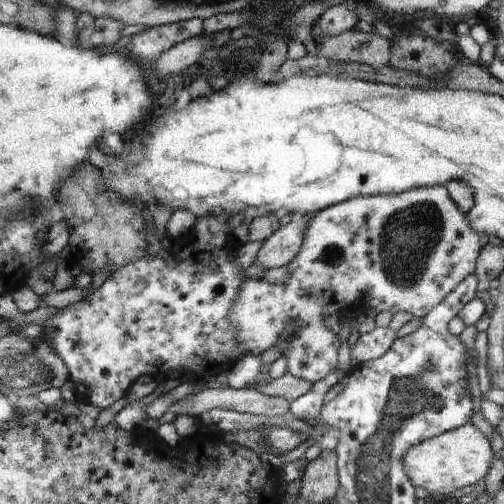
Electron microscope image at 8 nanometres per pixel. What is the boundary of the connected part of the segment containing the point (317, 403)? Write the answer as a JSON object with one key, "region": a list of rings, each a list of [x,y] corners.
{"region":[[[336,371],[326,376],[326,378],[319,380],[312,385],[312,388],[305,394],[296,397],[289,404],[289,410],[296,416],[296,418],[313,418],[317,419],[321,410],[323,409],[324,394],[330,388],[337,384],[338,374]]]}

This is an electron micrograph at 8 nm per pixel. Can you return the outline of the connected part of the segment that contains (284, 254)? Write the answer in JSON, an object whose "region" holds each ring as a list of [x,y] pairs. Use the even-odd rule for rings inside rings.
{"region":[[[302,215],[300,220],[291,220],[286,226],[276,229],[258,249],[256,263],[268,269],[285,267],[300,250],[305,228],[314,215]]]}

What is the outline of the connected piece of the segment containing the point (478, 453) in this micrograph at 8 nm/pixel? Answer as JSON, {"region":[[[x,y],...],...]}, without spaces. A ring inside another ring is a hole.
{"region":[[[473,423],[449,430],[444,434],[412,445],[404,456],[405,473],[414,486],[428,490],[429,494],[445,494],[484,479],[492,460],[490,442]]]}

